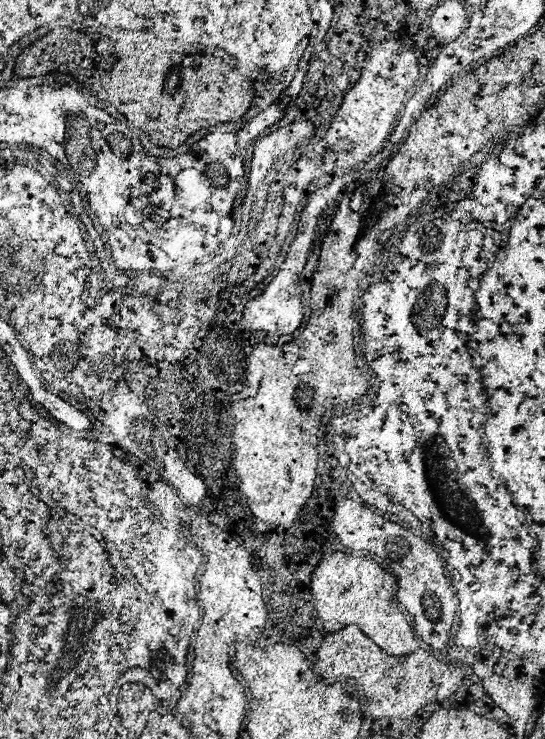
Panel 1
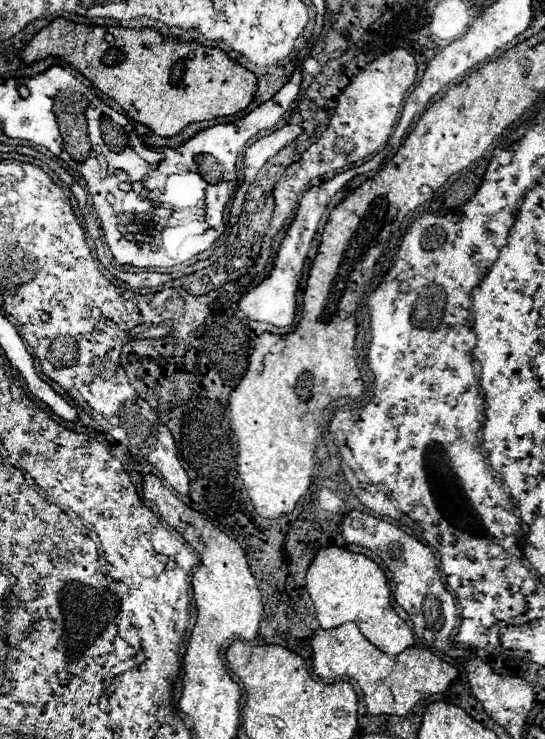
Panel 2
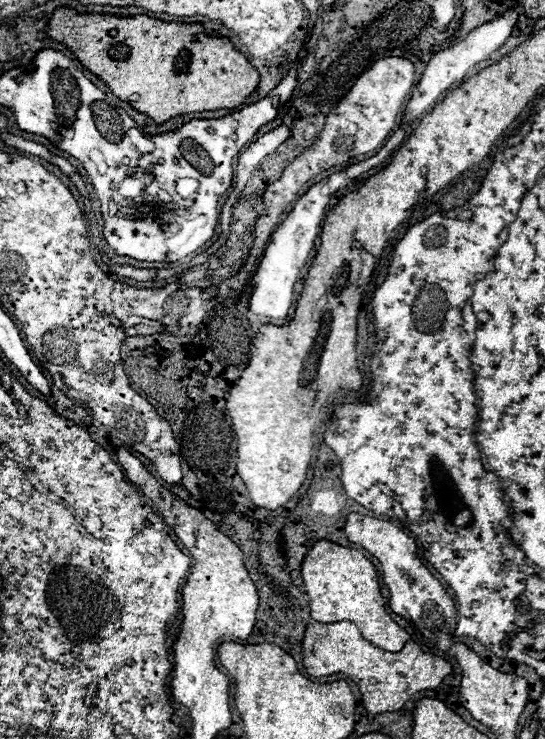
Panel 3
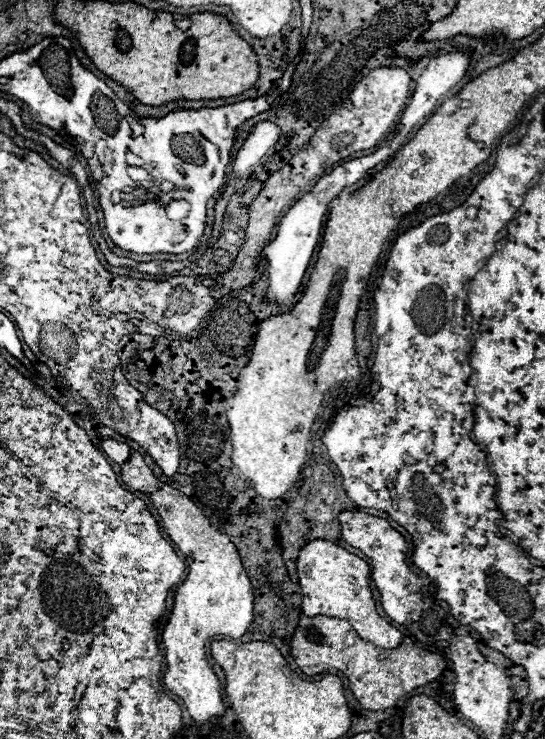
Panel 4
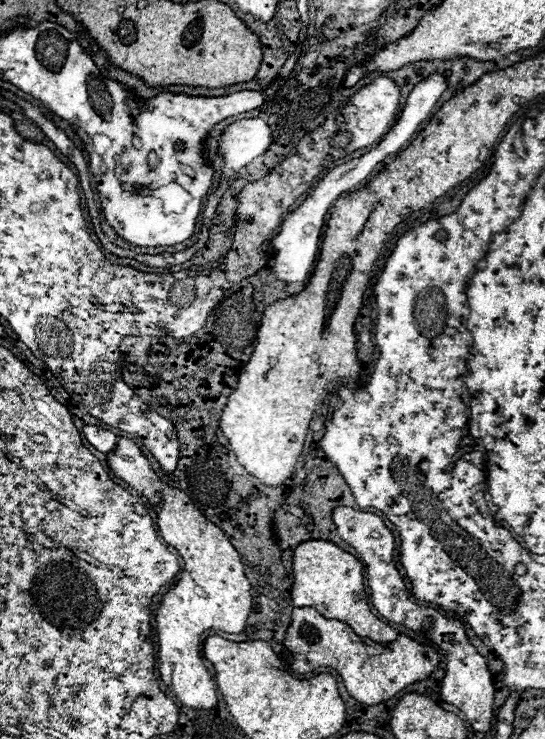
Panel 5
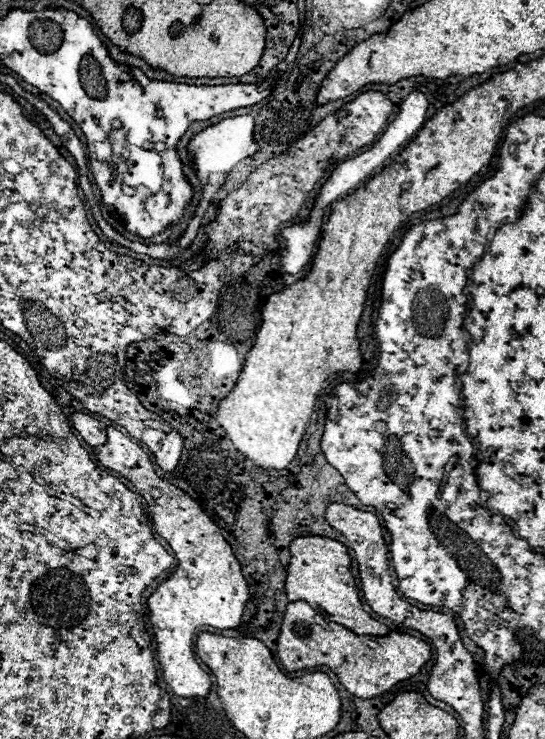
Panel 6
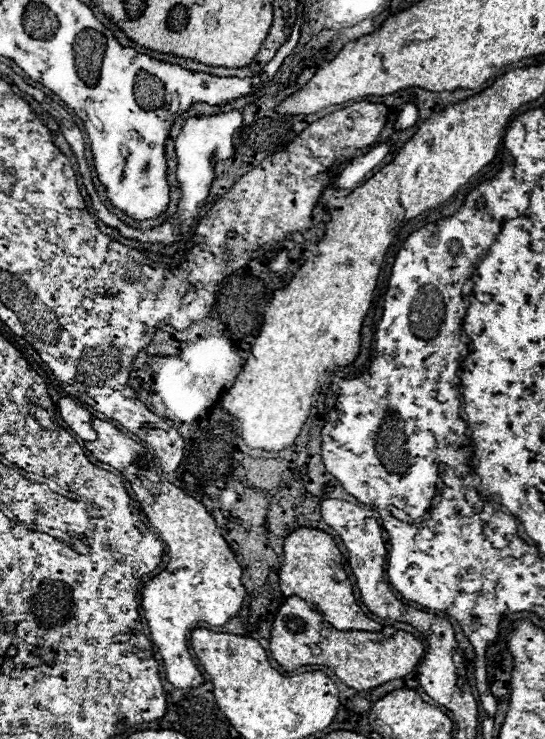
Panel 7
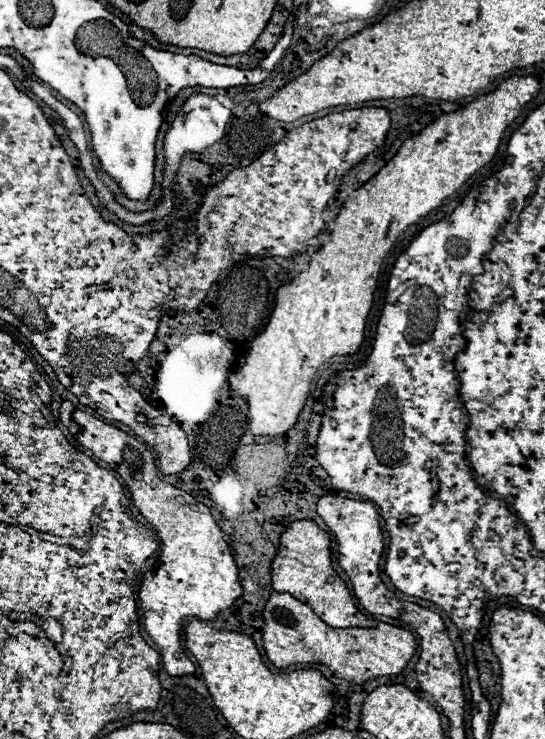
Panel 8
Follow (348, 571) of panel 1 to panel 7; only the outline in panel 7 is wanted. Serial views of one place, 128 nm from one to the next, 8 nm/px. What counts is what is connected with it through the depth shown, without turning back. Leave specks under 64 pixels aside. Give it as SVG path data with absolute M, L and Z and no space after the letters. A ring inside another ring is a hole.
M298 528L284 542L284 562L280 568L280 590L288 596L300 596L306 604L318 610L324 620L338 630L366 630L380 632L382 624L368 618L356 604L352 584L342 566L342 554L334 538L322 530Z

